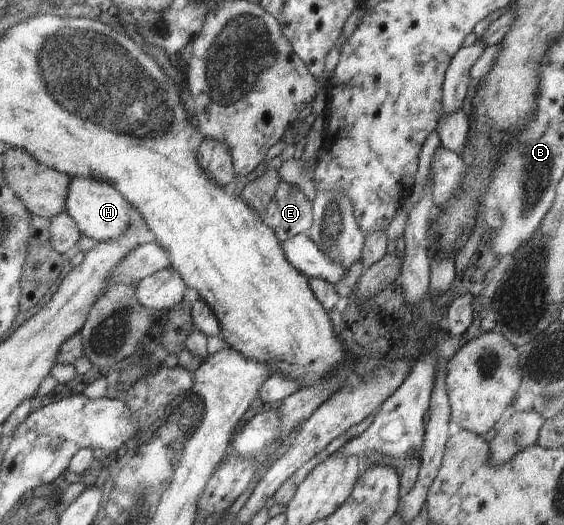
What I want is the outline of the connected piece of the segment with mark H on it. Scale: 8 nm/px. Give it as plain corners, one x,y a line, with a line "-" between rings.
77,175
71,177
67,187
66,211
78,223
79,229
84,235
91,237
96,242
115,241
127,229
135,214
132,203
109,181
101,181
97,177

